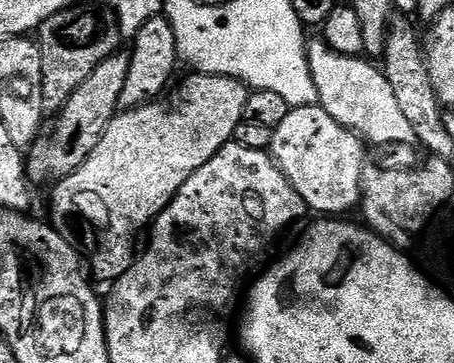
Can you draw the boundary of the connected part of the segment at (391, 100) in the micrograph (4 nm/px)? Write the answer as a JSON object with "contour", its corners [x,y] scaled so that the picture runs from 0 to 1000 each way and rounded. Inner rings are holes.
{"contour":[[[689,105],[678,113],[676,163],[681,165],[683,198],[689,204],[689,220],[698,240],[705,289],[756,350],[769,353],[815,399],[912,399],[916,394],[910,375],[910,353],[903,350],[901,331],[885,314],[885,300],[877,292],[877,278],[872,264],[868,264],[866,242],[859,240],[857,220],[846,209],[837,185],[795,154],[733,143],[707,105],[696,105],[696,110]]]}

